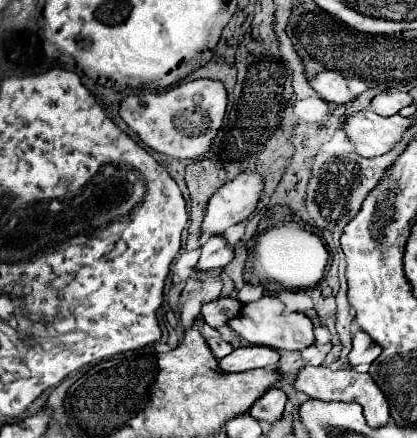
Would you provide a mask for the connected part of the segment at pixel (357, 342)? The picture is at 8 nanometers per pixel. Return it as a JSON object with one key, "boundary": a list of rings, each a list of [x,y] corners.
{"boundary":[[[357,330],[357,334],[353,336],[351,364],[353,364],[353,366],[359,366],[359,364],[371,364],[379,354],[381,354],[381,346],[375,344],[373,340],[369,340],[369,336],[365,336],[365,332]]]}

